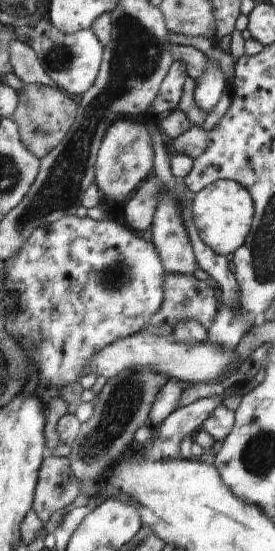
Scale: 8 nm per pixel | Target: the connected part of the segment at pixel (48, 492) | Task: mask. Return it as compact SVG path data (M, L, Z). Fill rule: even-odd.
M50 454L39 467L32 510L45 524L55 511L67 509L75 501L79 488L80 481L71 471L68 458Z

